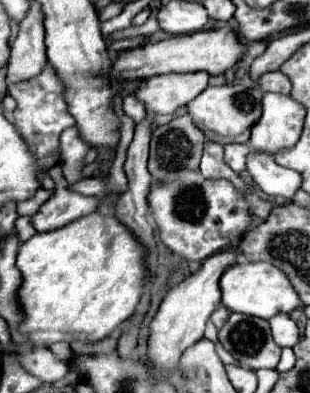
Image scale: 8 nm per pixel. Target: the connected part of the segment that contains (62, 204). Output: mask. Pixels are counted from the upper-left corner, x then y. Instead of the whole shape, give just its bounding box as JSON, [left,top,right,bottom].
[33,166,97,232]

